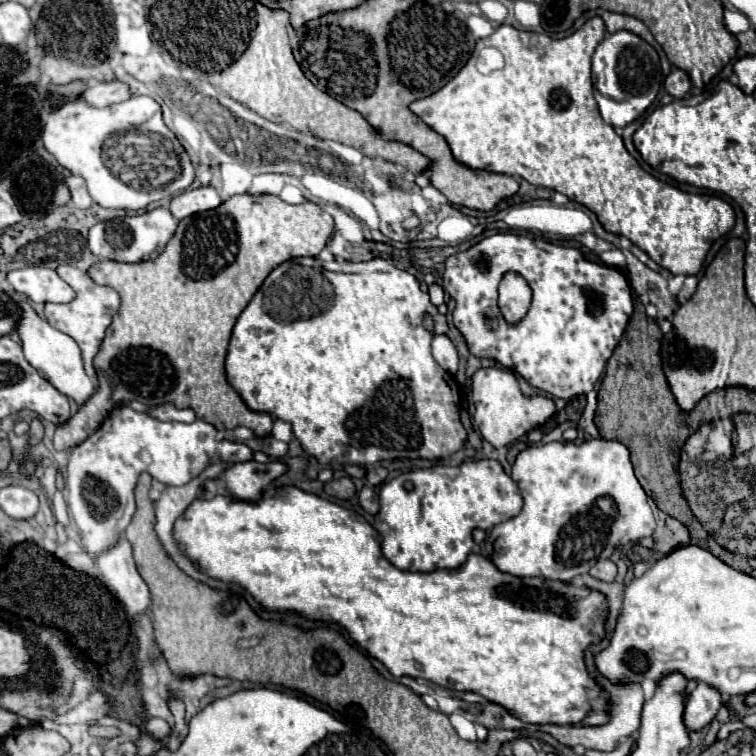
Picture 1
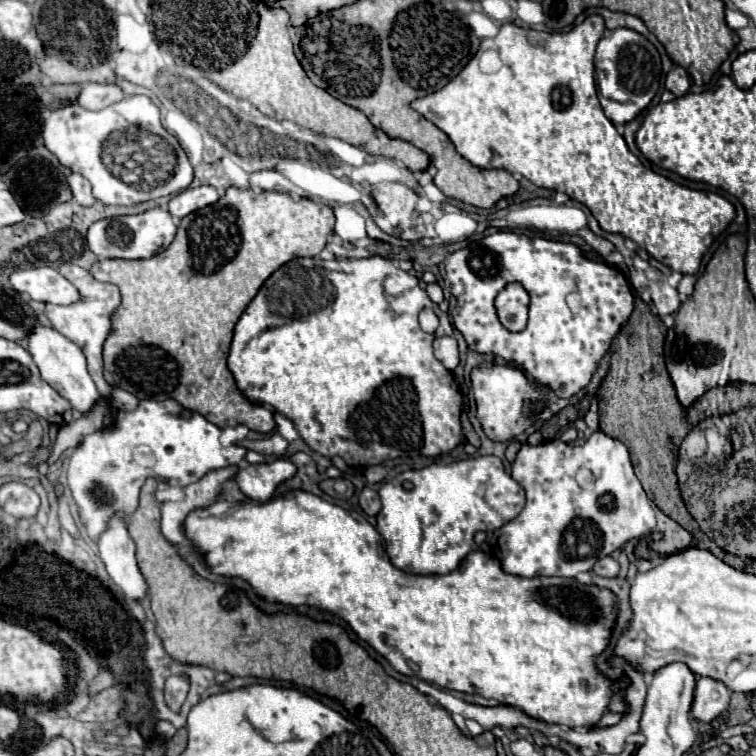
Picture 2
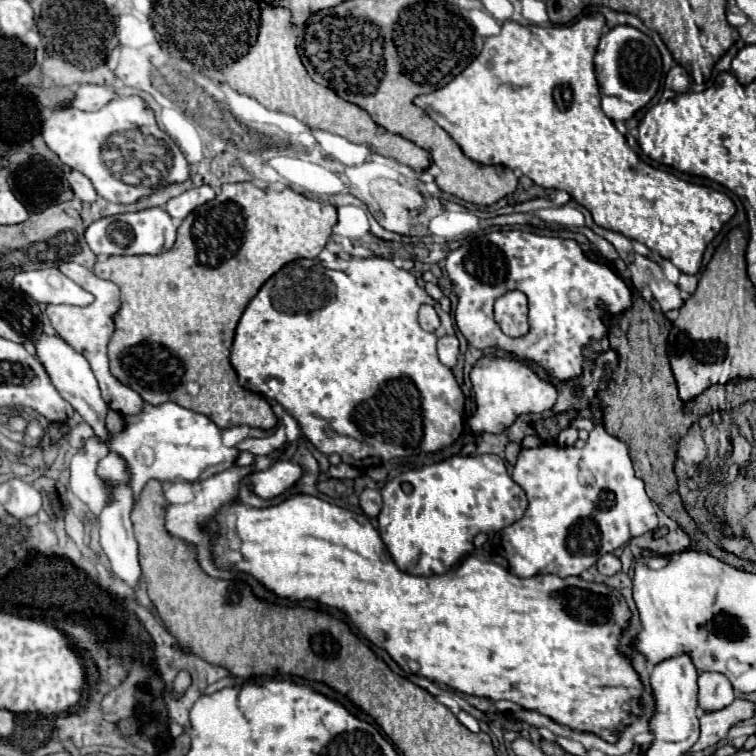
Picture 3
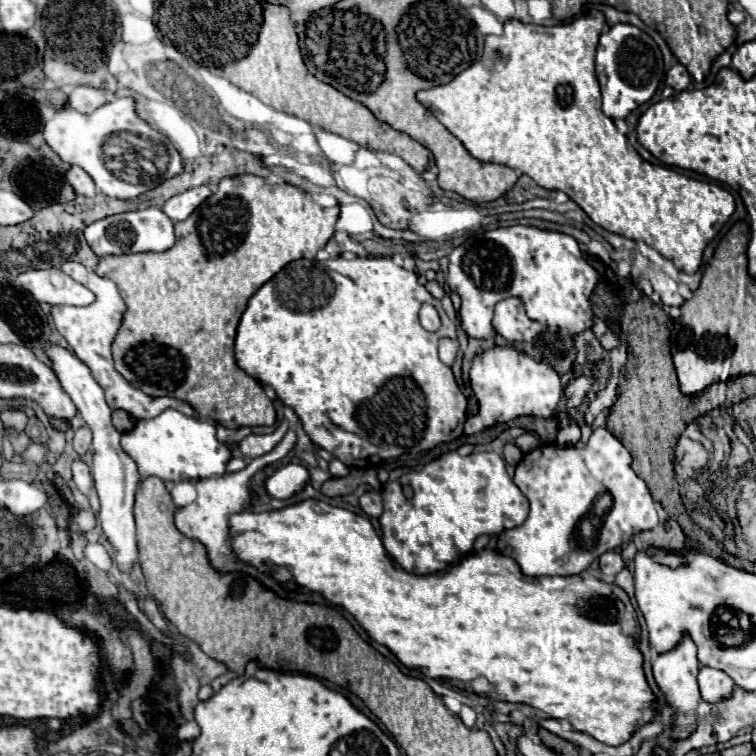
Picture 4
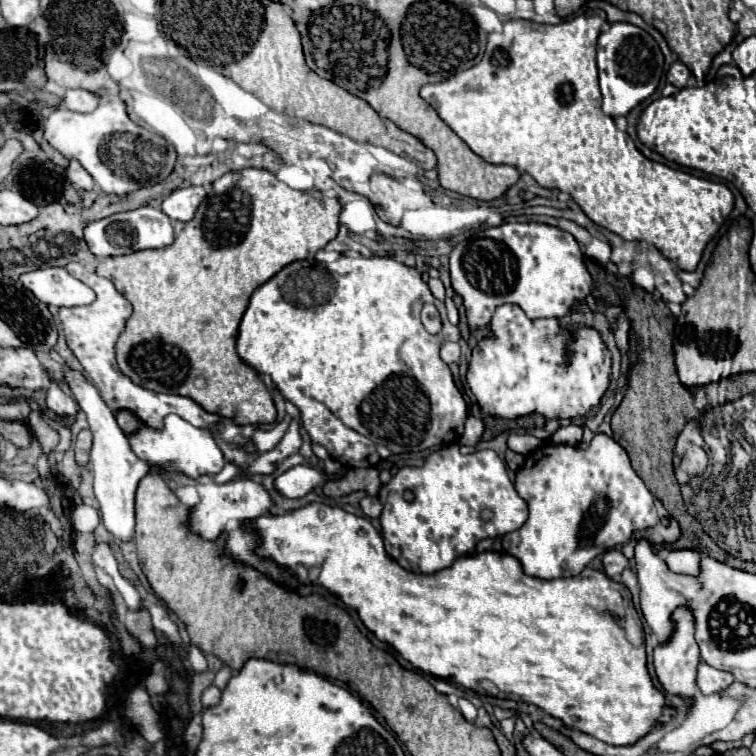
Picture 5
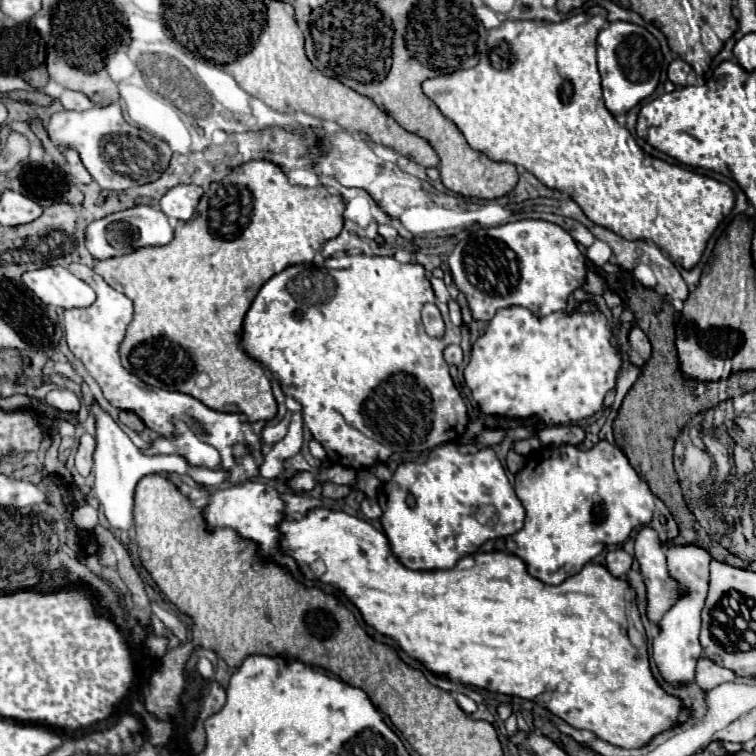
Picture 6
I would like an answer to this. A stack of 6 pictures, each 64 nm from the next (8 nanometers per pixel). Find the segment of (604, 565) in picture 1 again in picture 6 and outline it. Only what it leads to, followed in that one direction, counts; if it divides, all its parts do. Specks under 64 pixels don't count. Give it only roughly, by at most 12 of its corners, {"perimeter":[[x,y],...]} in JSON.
{"perimeter":[[622,548],[606,554],[606,568],[622,578],[632,566],[632,556]]}

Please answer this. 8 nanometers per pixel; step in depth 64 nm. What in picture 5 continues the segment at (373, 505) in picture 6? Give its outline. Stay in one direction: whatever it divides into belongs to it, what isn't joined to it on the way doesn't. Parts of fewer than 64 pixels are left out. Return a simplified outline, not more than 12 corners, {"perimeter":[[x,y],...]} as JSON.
{"perimeter":[[364,496],[360,508],[368,518],[378,518],[382,504],[376,496]]}

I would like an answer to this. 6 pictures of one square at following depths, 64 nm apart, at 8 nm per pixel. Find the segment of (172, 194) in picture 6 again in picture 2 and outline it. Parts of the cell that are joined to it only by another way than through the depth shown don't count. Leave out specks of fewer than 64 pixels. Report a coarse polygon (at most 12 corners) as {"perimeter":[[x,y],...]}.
{"perimeter":[[212,186],[172,196],[170,214],[180,220],[220,200]]}

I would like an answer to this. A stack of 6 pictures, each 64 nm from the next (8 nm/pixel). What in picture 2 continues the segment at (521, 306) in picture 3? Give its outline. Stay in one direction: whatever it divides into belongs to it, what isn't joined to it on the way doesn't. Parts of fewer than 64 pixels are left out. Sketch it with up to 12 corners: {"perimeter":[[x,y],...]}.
{"perimeter":[[510,282],[496,298],[502,324],[520,332],[528,320],[528,292]]}

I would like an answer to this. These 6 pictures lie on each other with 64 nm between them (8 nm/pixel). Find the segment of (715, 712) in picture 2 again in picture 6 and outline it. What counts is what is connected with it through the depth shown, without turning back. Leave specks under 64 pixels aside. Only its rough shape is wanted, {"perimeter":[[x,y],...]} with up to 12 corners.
{"perimeter":[[706,656],[698,660],[696,684],[708,692],[736,680],[728,668],[718,668]]}

